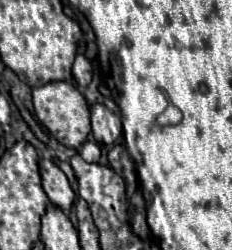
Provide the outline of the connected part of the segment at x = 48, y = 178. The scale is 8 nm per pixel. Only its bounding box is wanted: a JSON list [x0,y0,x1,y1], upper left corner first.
[39,158,75,214]

